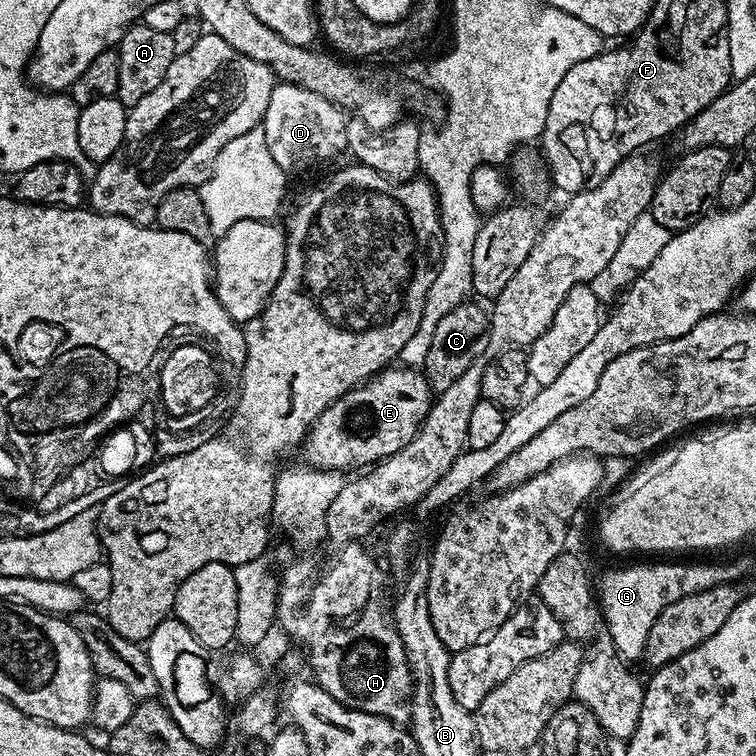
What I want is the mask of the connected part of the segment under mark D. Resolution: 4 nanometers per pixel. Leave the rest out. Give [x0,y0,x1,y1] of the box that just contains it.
[262,82,347,174]

